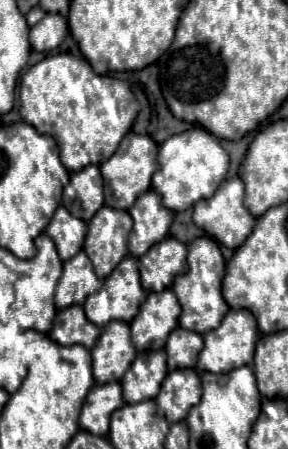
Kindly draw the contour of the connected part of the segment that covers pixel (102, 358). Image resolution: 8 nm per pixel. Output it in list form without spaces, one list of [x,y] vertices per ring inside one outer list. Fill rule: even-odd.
[[[117,320],[109,322],[97,340],[97,346],[91,350],[95,382],[119,382],[125,370],[129,370],[135,354],[137,350],[131,342],[129,324]]]

